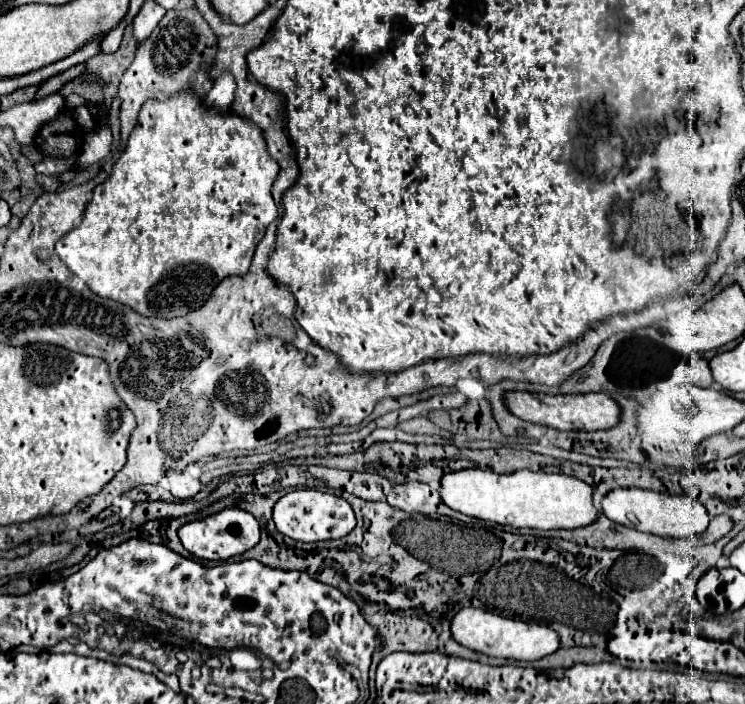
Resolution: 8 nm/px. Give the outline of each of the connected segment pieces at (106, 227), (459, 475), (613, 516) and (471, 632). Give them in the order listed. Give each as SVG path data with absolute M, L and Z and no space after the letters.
M180 92L178 96L172 96L172 98L164 100L164 102L148 100L148 102L144 102L144 106L140 110L138 124L136 124L136 128L132 130L132 134L128 138L128 146L126 146L124 154L114 164L114 170L112 170L110 178L94 188L92 200L86 206L82 222L56 242L56 254L68 266L68 270L72 274L76 274L78 278L82 278L88 284L88 288L94 294L98 294L100 298L112 298L112 300L116 300L120 304L130 306L138 314L150 316L150 318L186 316L188 312L194 312L194 310L202 308L202 304L208 300L212 290L226 276L246 274L248 272L254 250L256 250L260 238L264 236L264 230L278 216L278 208L276 208L276 204L272 200L272 194L270 194L270 188L272 188L272 182L274 182L278 170L280 170L278 164L270 158L270 154L268 154L266 146L264 146L262 130L258 126L254 126L254 122L250 122L246 118L240 118L234 112L220 112L216 108L204 108L202 100L196 98L192 92Z
M468 468L450 472L442 478L442 500L452 510L512 528L538 530L574 530L590 526L602 514L592 502L594 488L578 478L566 474L546 474L532 470L518 470L512 474L496 474L492 470Z
M616 488L602 500L602 512L616 524L648 532L660 538L692 538L708 528L706 508L690 496L670 496L640 488Z
M462 608L452 618L452 636L462 646L476 650L480 654L508 658L508 660L522 660L522 662L540 660L548 654L554 654L560 648L560 636L552 628L540 624L526 624L514 618L502 618L482 608Z

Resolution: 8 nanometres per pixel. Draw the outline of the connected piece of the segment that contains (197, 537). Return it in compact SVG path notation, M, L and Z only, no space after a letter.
M232 506L232 508L226 508L226 510L218 512L218 514L214 514L214 516L184 524L178 530L178 536L180 536L182 544L184 544L184 548L192 556L196 556L200 560L222 562L222 560L244 554L246 550L254 548L260 542L260 524L250 512L244 512L244 510L236 508L236 506Z

